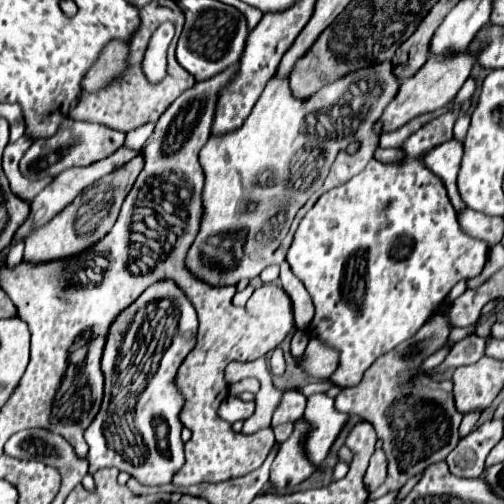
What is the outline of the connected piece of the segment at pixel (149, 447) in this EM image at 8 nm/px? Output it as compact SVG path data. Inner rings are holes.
M157 282L149 286L129 308L119 314L109 330L103 352L103 406L85 430L85 440L89 444L89 474L99 468L115 466L129 472L141 484L161 486L169 484L183 468L183 426L179 424L183 396L175 384L175 374L183 362L183 356L187 356L195 346L195 332L195 308L173 282ZM157 420L165 422L165 438L159 438Z

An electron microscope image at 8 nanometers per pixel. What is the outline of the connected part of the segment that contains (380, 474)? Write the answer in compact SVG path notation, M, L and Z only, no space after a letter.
M377 450L373 456L371 456L368 468L364 476L364 484L369 492L374 491L380 486L387 476L387 456L383 450Z

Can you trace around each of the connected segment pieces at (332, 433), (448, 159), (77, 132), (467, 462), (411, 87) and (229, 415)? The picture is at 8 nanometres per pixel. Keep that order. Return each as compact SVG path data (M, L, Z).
M313 394L307 400L303 420L311 424L311 436L307 436L307 458L319 466L327 456L333 440L337 438L341 426L347 422L347 414L335 412L329 396Z
M449 140L443 146L439 144L439 148L433 148L431 152L427 152L427 156L423 156L423 162L445 182L447 192L451 192L449 198L455 210L463 208L463 200L457 190L457 172L461 156L463 156L463 144L457 140Z
M65 120L59 128L59 132L53 138L47 140L37 140L31 144L31 148L25 152L21 158L21 174L29 180L39 180L45 176L59 176L63 170L73 168L73 166L89 166L97 160L107 158L113 154L117 148L123 146L125 134L111 130L103 124L89 124L89 122L79 122L79 120Z
M489 420L465 436L445 458L451 474L459 478L479 478L485 470L489 450L503 438L503 420Z
M469 50L459 58L443 58L443 60L441 58L429 58L415 76L401 82L399 92L395 94L395 100L391 100L391 104L387 104L383 116L373 124L373 132L377 136L381 136L385 132L399 130L401 126L405 126L415 116L425 114L425 112L433 112L441 106L447 106L455 98L455 94L459 92L463 82L467 80L473 64L475 64L475 58L469 56Z
M229 396L219 406L219 416L229 424L233 424L235 420L247 420L253 414L253 410L255 410L255 402L243 402L241 398Z

